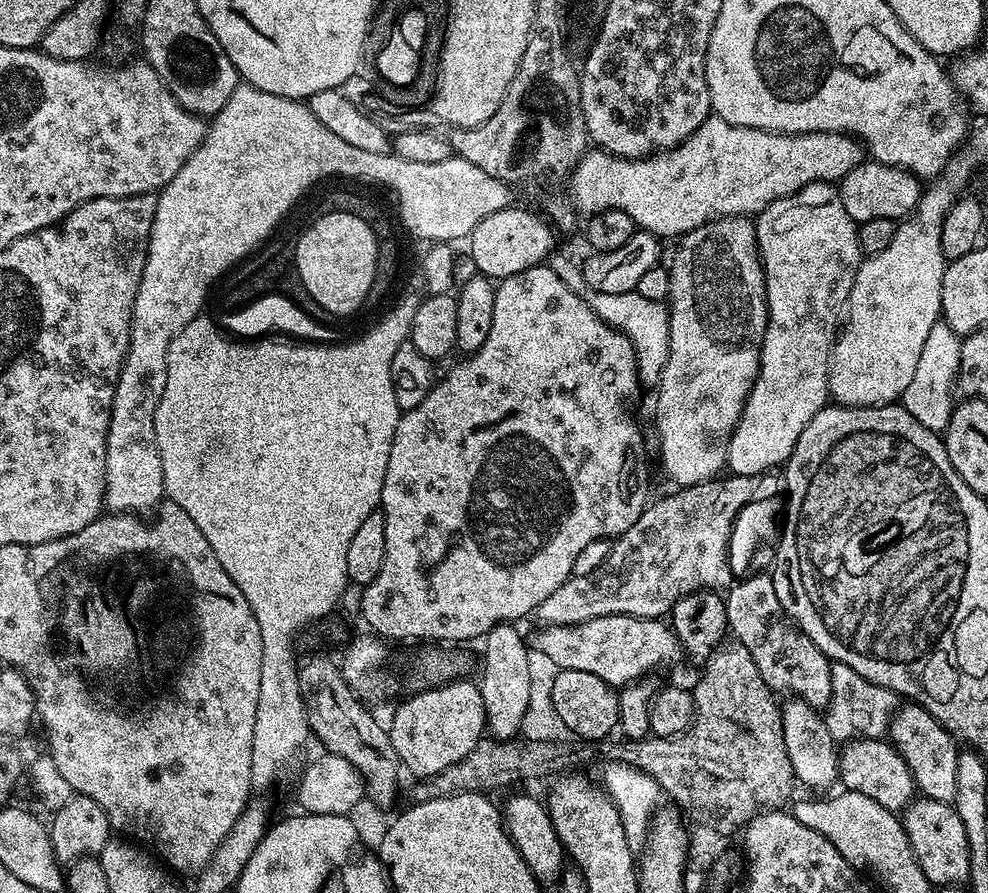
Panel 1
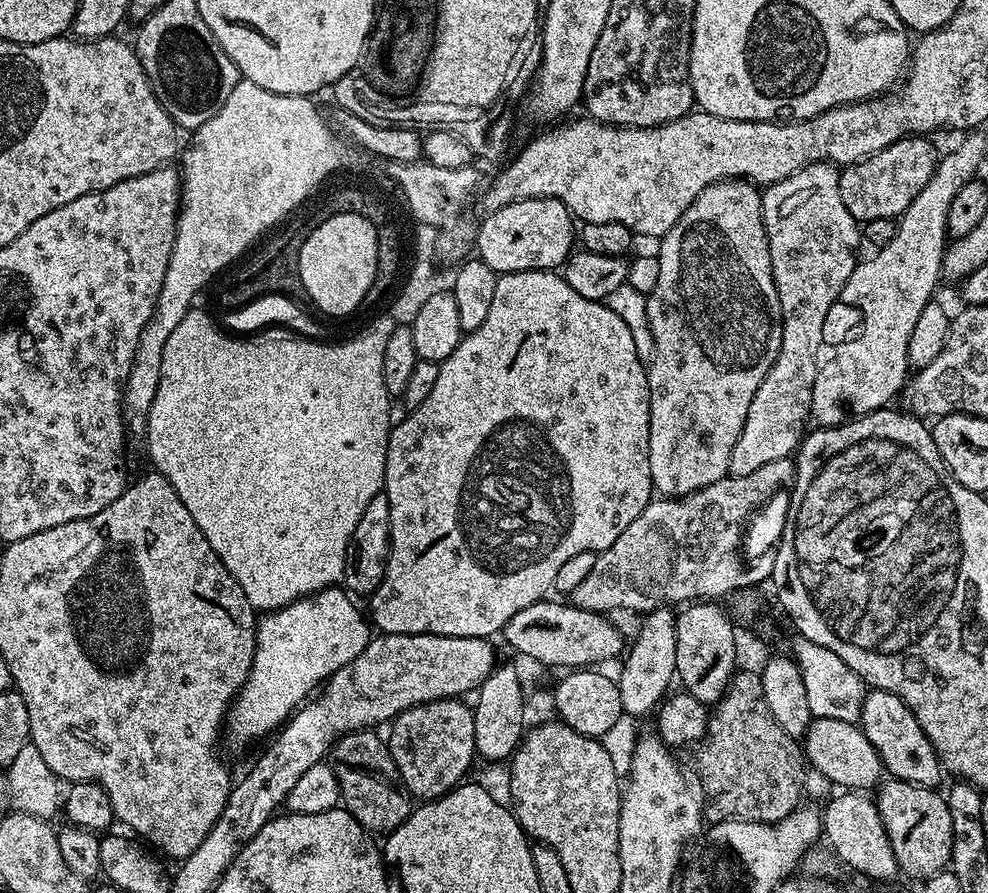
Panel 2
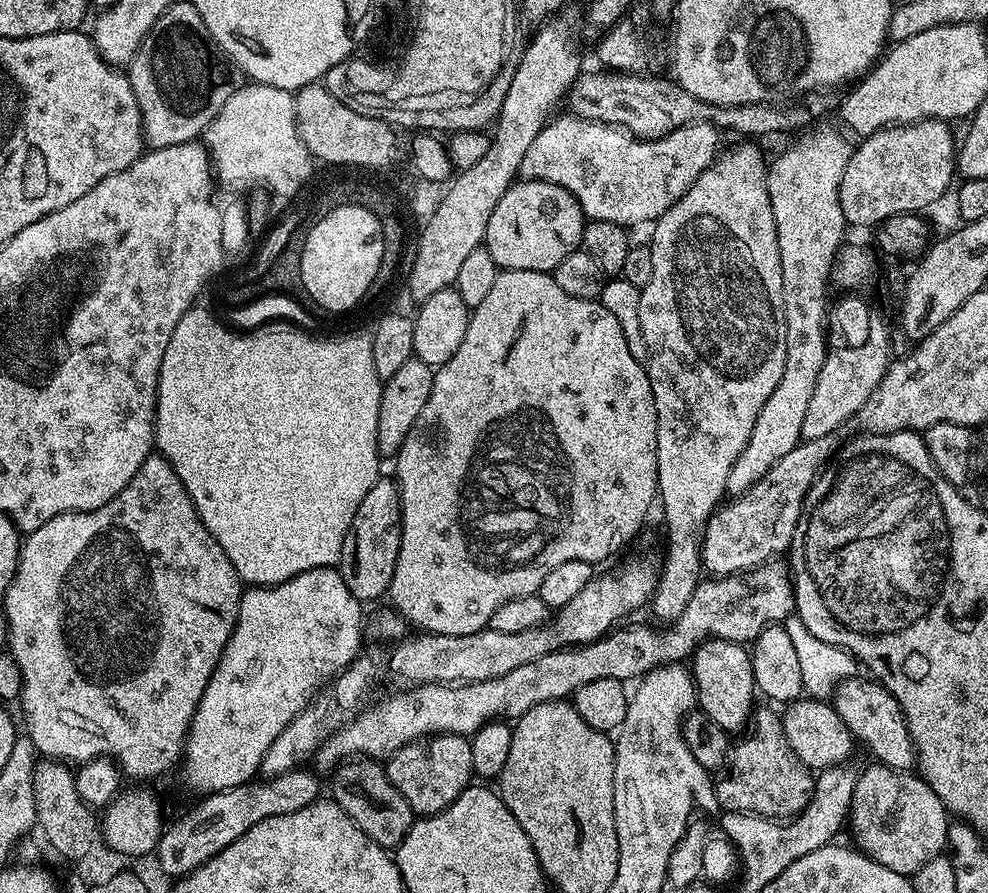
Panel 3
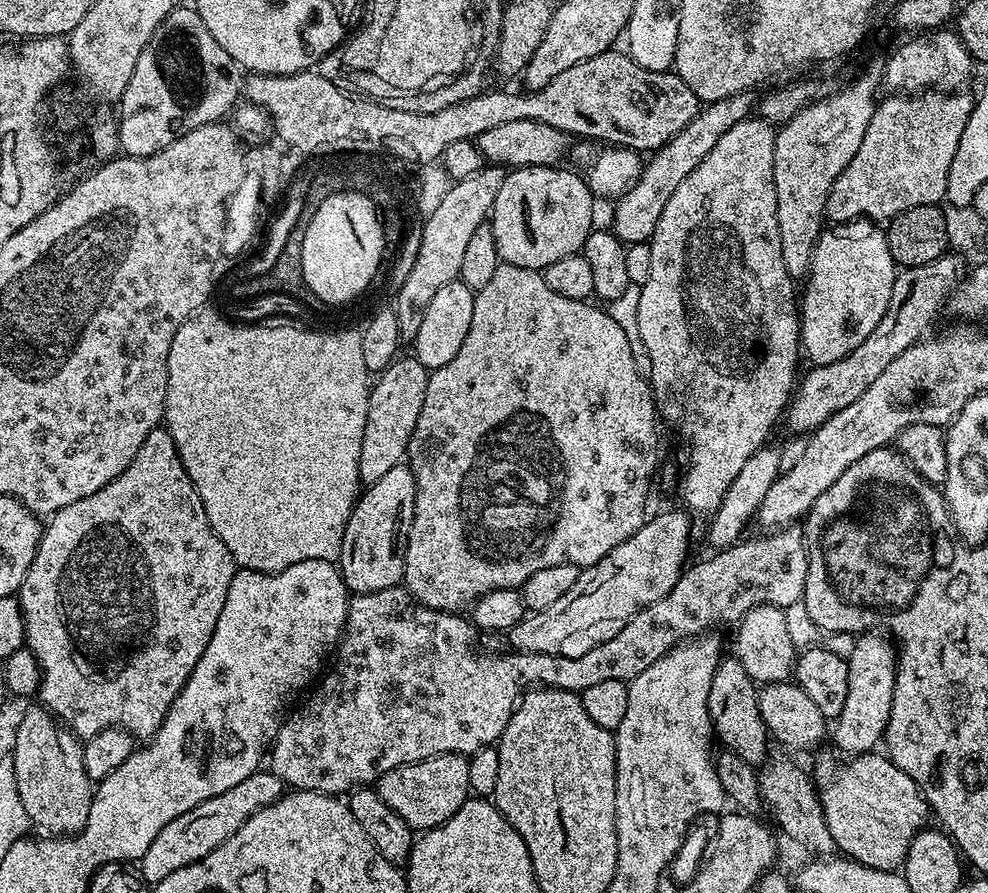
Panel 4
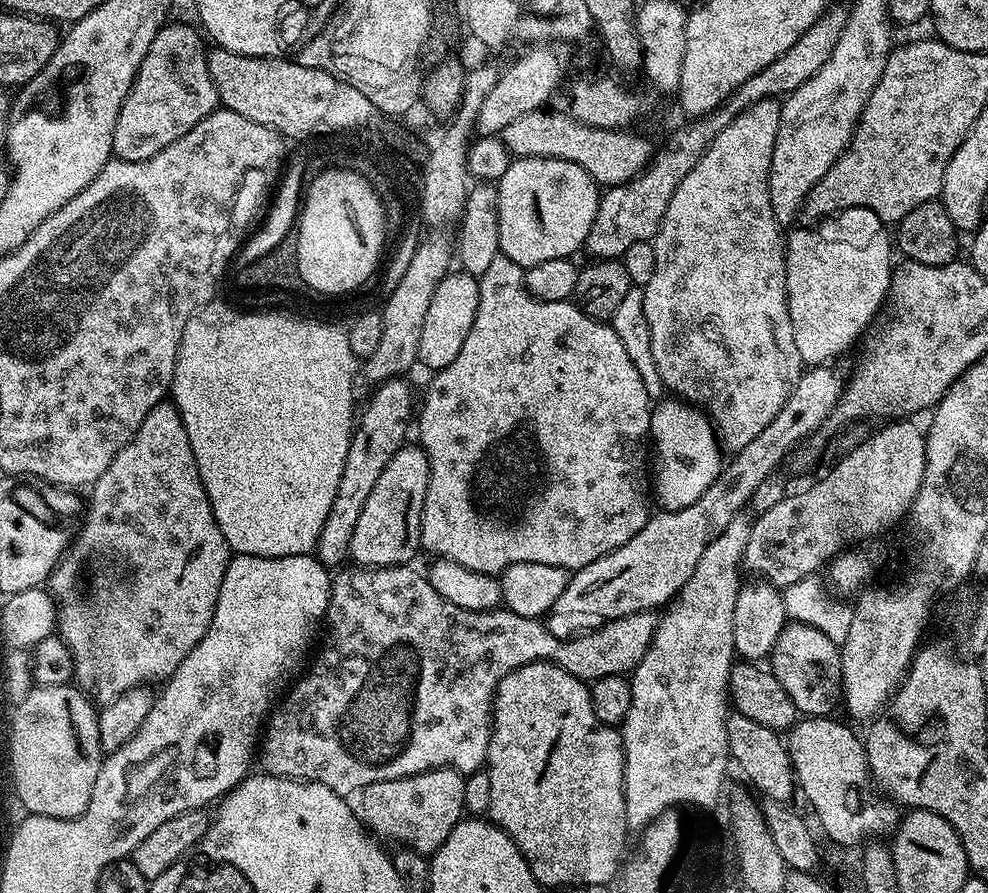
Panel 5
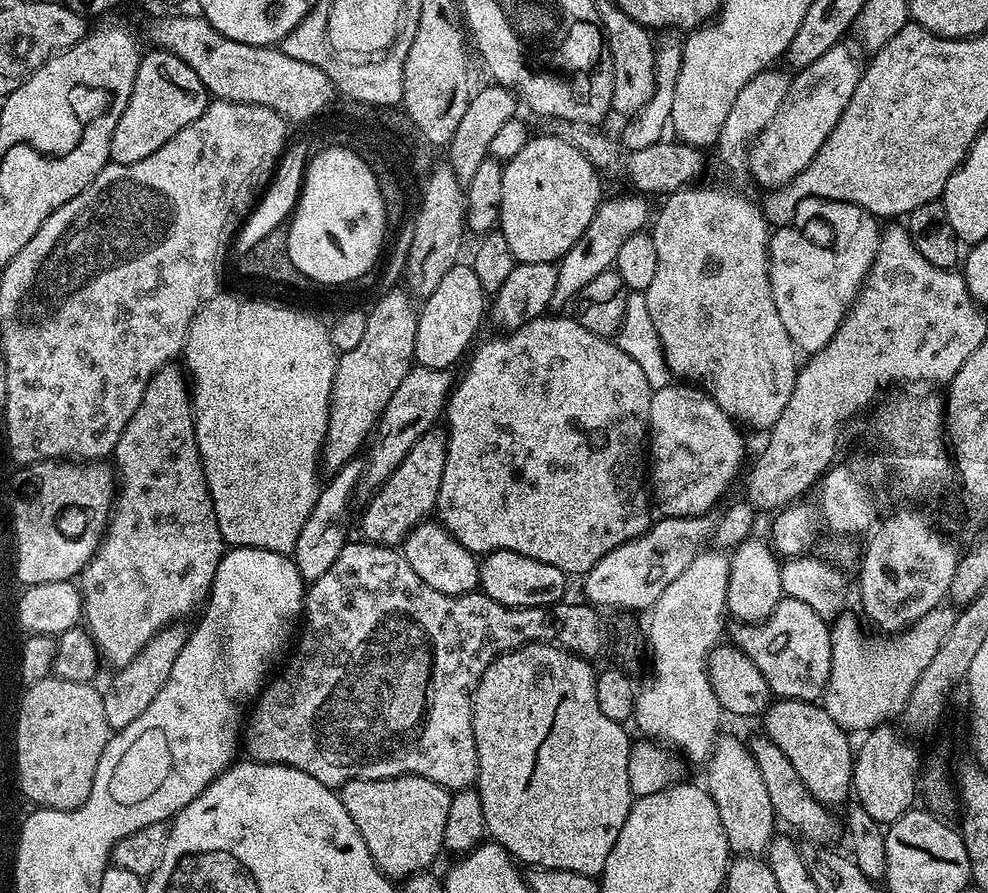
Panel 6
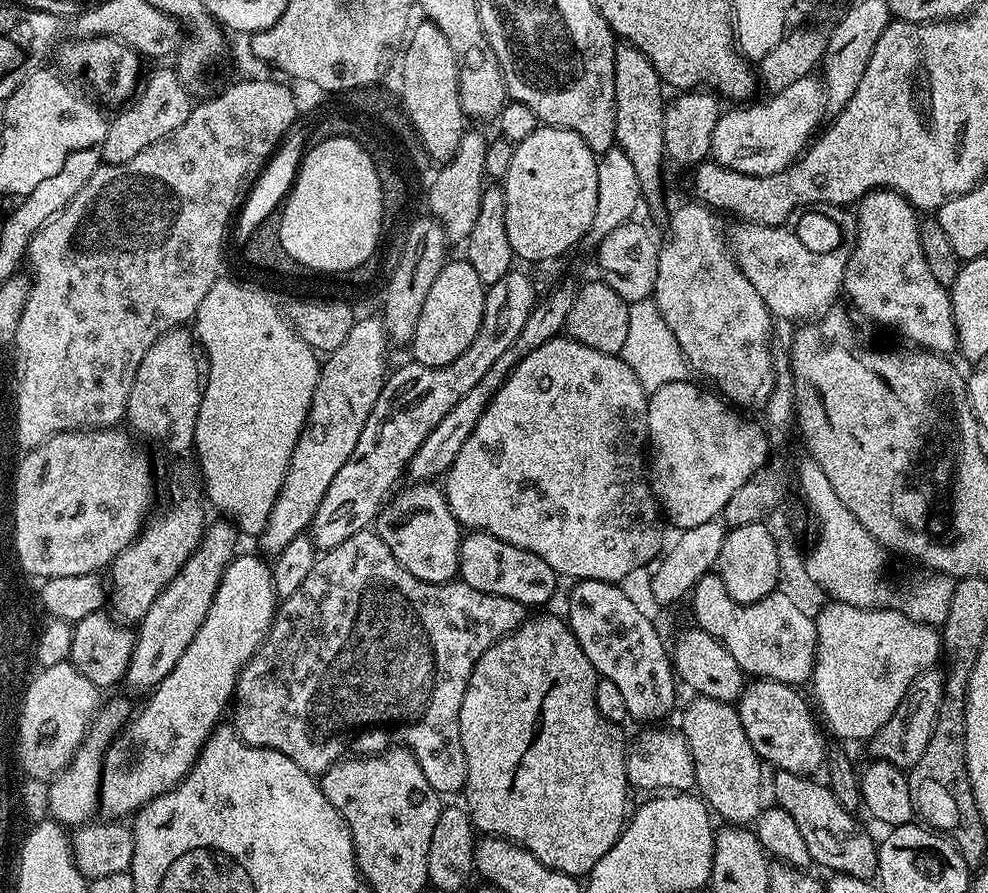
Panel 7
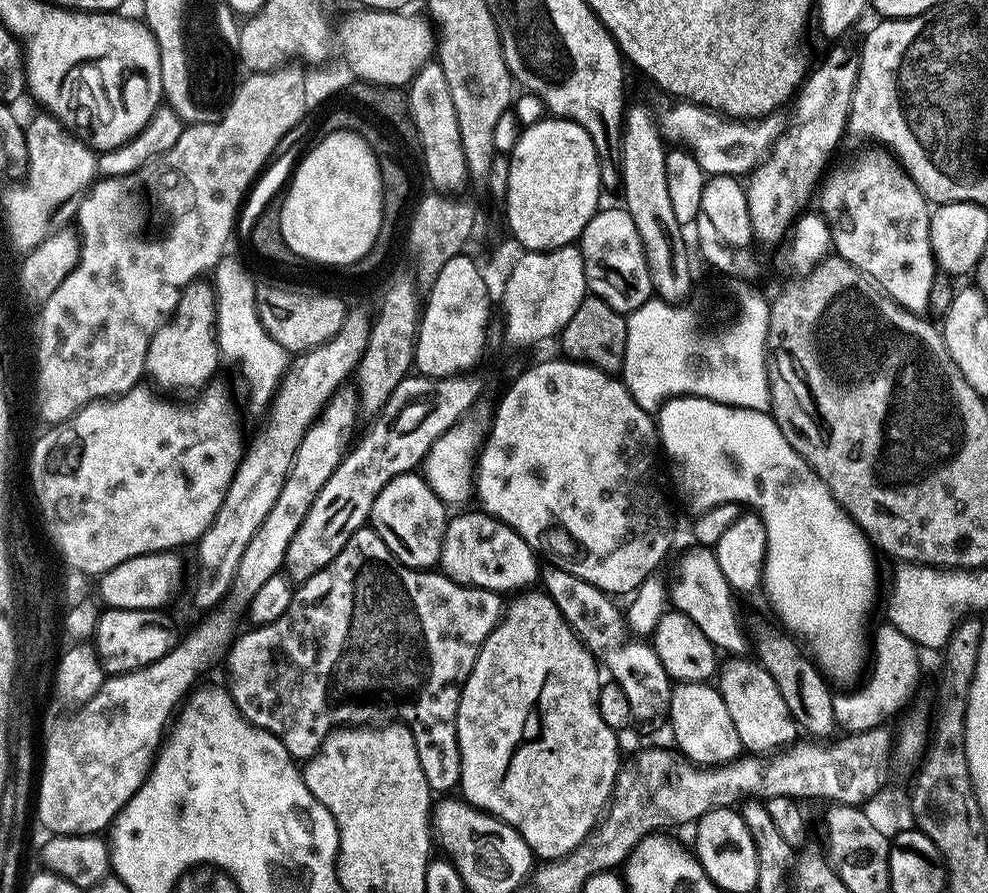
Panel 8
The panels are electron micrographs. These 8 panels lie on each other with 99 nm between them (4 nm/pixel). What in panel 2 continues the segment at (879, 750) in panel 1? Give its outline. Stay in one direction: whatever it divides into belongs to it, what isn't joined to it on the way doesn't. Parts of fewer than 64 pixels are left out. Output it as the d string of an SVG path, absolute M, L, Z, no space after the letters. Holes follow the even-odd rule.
M815 717L803 737L802 751L807 763L811 767L813 764L830 783L837 784L836 788L840 790L875 789L886 772L880 755L874 746L870 746L870 738L866 738L863 728L842 722L838 718Z

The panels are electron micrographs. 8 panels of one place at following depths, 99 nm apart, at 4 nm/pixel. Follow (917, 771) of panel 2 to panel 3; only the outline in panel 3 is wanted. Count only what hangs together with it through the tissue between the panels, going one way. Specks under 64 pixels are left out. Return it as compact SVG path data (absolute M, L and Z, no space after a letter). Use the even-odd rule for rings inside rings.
M859 675L849 676L836 685L836 691L830 697L830 703L836 713L846 722L857 741L860 740L873 752L875 759L888 768L908 770L915 765L916 748L906 726L906 718L898 706L898 702L884 685L875 679L860 680Z

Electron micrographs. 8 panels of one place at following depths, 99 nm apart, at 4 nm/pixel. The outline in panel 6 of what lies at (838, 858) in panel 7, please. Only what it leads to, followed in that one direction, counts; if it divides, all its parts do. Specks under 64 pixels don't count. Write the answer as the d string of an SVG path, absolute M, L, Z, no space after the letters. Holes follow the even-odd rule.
M757 734L753 740L747 741L749 751L758 764L759 773L766 784L767 793L770 794L771 805L777 817L788 823L790 827L797 828L808 842L828 842L836 832L836 820L831 816L829 805L819 804L806 790L806 786L798 778L794 766L790 766L790 758L774 746L769 736Z

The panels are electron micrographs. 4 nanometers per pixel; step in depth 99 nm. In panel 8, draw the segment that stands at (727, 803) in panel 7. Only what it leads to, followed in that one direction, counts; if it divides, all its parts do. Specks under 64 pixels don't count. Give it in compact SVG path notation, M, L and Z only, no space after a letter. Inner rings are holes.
M681 681L673 687L668 719L675 747L681 755L698 766L713 767L729 763L741 755L743 748L730 712L719 689L703 681Z

